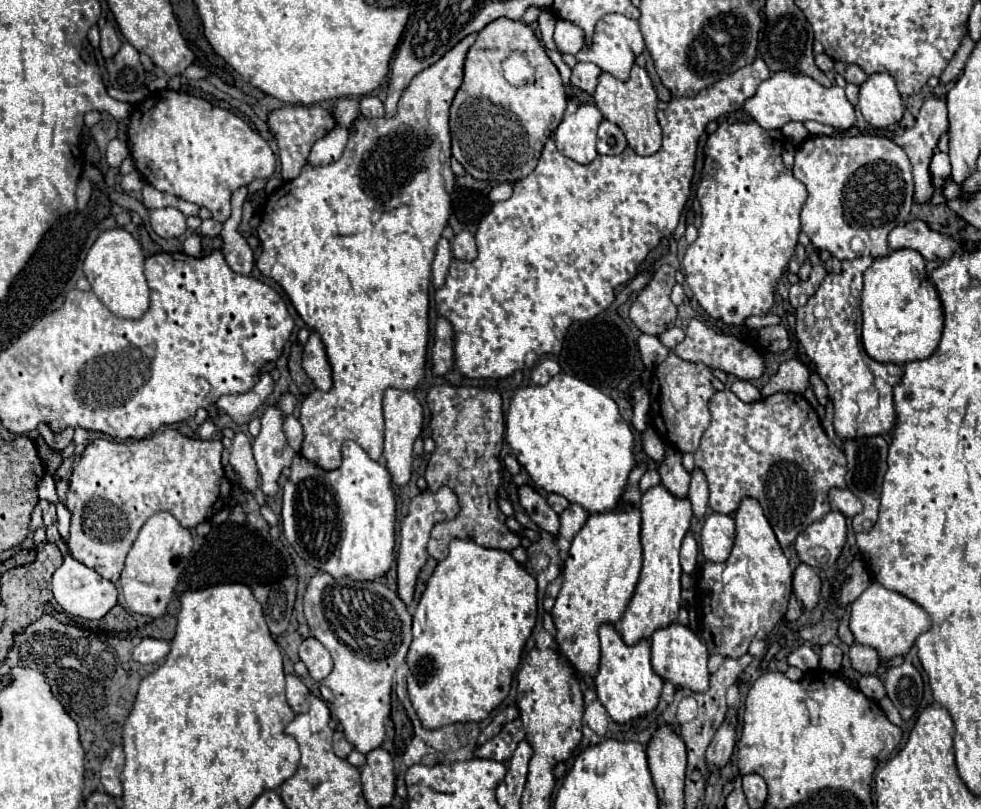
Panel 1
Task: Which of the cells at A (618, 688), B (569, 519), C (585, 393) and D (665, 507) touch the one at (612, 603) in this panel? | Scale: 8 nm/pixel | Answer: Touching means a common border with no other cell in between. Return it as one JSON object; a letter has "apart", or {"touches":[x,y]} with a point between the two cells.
{"A":{"touches":[599,644]},"B":{"touches":[579,529]},"C":{"touches":[605,511]},"D":{"touches":[641,565]}}

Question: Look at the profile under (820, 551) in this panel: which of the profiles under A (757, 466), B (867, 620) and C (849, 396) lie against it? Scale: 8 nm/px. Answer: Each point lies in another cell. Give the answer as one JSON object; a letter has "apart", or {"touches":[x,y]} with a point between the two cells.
{"A":{"touches":[810,524]},"B":"apart","C":"apart"}

